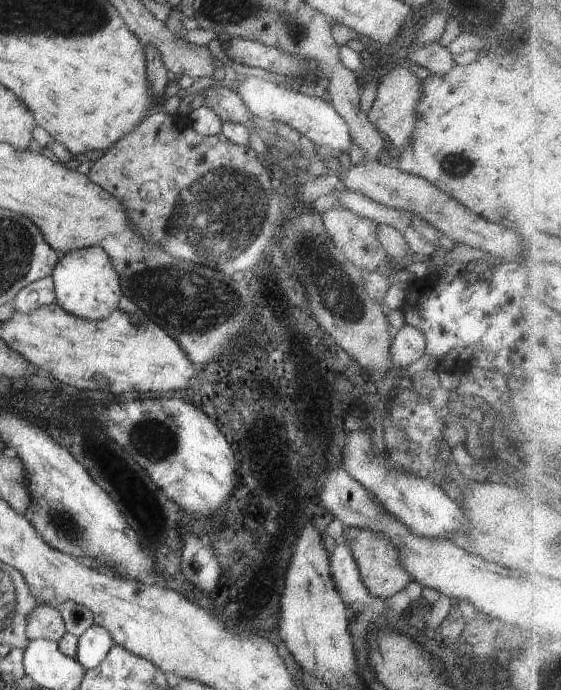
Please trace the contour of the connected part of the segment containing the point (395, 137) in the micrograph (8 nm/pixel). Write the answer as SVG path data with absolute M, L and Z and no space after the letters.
M394 67L381 78L377 86L377 96L368 110L368 120L378 129L383 138L405 153L410 149L412 134L416 128L416 104L422 96L423 81L418 79L408 67Z

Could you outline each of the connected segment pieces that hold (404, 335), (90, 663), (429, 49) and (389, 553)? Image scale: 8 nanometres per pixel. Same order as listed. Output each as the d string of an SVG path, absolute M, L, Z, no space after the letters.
M404 325L393 337L390 345L390 358L393 368L405 371L408 365L416 362L424 354L426 337L410 325Z
M92 625L79 636L75 659L85 668L96 668L115 645L110 633L101 626Z
M440 42L414 44L408 51L407 59L434 74L446 74L454 68L455 62L450 52Z
M347 527L344 539L350 542L350 552L358 564L362 582L373 597L385 600L413 581L412 576L400 564L398 550L394 548L394 544L390 544L390 540L386 540L386 536L380 536L371 530Z

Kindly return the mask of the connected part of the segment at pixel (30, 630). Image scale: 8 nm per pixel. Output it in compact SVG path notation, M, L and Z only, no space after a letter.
M42 605L30 612L30 618L26 620L26 636L48 639L58 642L67 633L64 619L59 610L52 606Z

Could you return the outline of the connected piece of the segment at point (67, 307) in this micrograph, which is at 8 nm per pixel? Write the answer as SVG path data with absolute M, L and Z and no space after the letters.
M88 246L67 252L58 261L52 271L56 304L66 312L76 315L84 320L106 320L116 308L123 295L120 276L114 270L109 256L102 247Z

